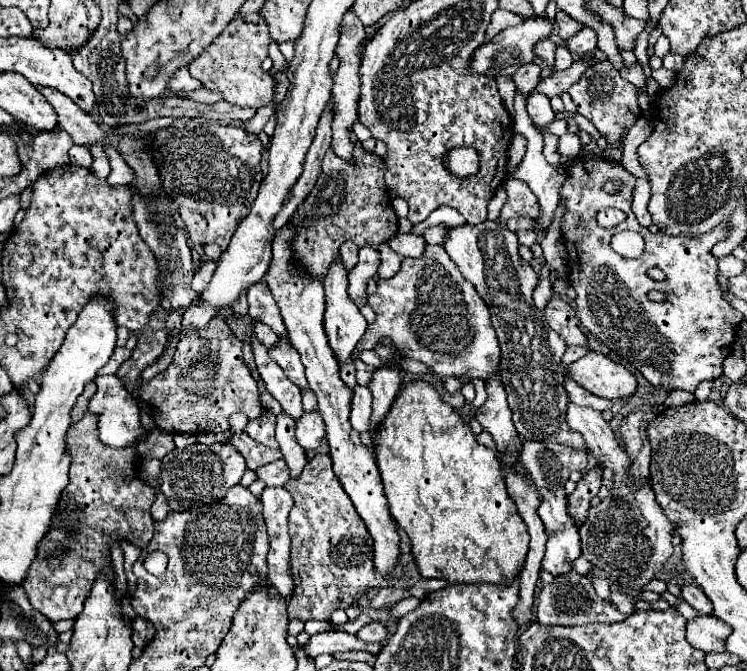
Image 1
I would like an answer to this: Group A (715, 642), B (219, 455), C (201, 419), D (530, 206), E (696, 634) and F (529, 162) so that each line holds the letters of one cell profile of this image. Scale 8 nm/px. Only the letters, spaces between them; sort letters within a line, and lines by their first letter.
A E
B
C
D
F

